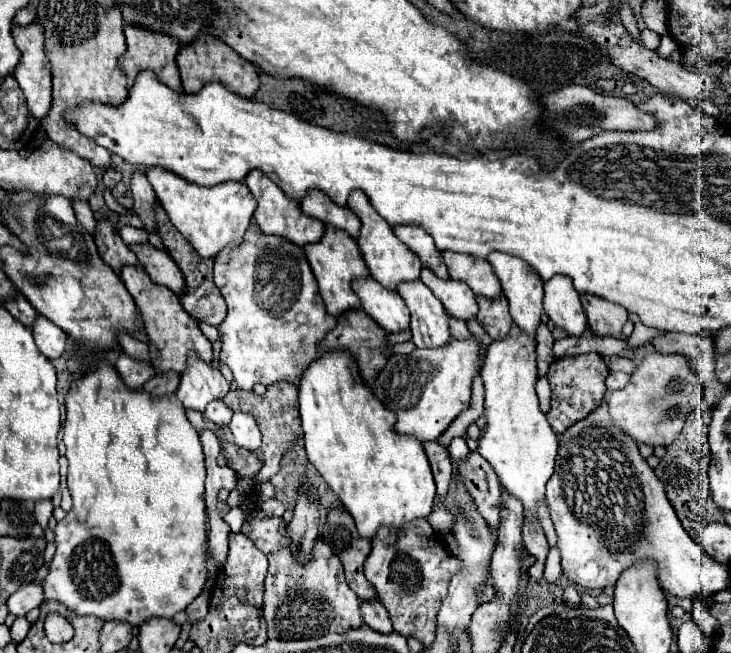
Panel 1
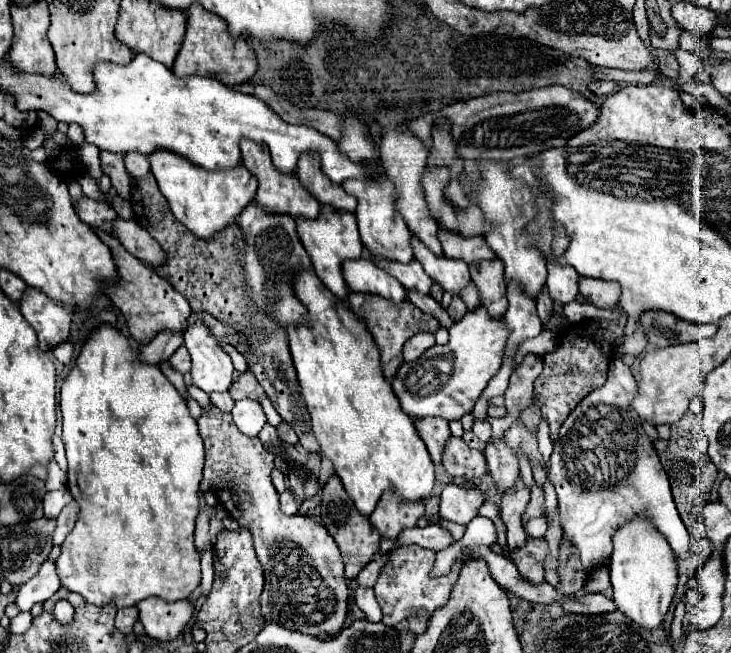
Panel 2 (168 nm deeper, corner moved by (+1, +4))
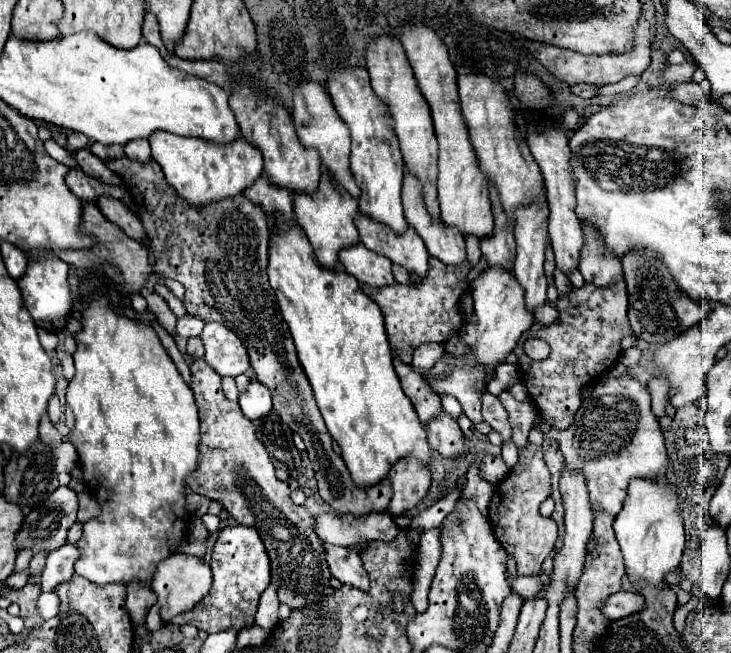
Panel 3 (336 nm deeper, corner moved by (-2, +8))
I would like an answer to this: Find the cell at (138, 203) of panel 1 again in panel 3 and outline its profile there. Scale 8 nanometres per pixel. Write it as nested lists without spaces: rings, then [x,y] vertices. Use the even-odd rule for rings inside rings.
[[[135,139],[129,141],[125,145],[125,155],[129,159],[135,159],[139,163],[147,163],[147,159],[151,159],[151,149],[149,149],[149,141],[147,139]]]

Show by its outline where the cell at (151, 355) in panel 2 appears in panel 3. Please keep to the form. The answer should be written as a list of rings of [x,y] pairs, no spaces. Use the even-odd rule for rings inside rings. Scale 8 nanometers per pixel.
[[[189,315],[189,317],[183,317],[183,319],[177,319],[175,335],[177,335],[177,337],[185,337],[185,339],[197,337],[197,335],[201,333],[203,325],[205,325],[205,321],[201,321],[201,319],[197,319],[197,317],[191,317],[191,315]]]

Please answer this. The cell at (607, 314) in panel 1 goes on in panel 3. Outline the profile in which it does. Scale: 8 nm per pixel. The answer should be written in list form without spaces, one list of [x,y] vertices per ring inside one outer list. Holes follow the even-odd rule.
[[[585,227],[585,245],[581,249],[579,271],[583,279],[595,287],[611,287],[615,279],[623,277],[621,261],[609,253],[601,241],[601,235],[595,235],[589,227]]]

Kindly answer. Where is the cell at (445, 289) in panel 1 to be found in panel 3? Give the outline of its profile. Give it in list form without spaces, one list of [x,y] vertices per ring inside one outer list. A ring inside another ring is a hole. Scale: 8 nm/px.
[[[407,171],[403,181],[403,209],[407,223],[419,233],[431,257],[445,265],[461,265],[465,261],[465,239],[453,227],[433,221],[423,207],[421,183]]]

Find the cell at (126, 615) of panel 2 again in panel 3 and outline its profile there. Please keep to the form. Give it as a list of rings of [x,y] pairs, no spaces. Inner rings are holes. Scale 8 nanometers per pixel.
[[[131,583],[127,587],[125,607],[127,607],[127,611],[129,611],[131,621],[133,621],[135,627],[141,627],[145,623],[145,615],[155,605],[155,601],[157,601],[157,597],[155,597],[155,593],[147,585]]]

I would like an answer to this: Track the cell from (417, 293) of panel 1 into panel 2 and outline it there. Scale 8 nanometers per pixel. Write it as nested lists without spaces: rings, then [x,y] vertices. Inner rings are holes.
[[[374,259],[374,263],[384,269],[386,273],[390,273],[392,277],[396,277],[406,289],[414,289],[414,291],[420,291],[424,295],[430,295],[430,285],[432,285],[432,279],[426,275],[426,271],[422,269],[422,265],[412,259],[410,263],[398,263],[398,261],[386,261],[386,259]]]

